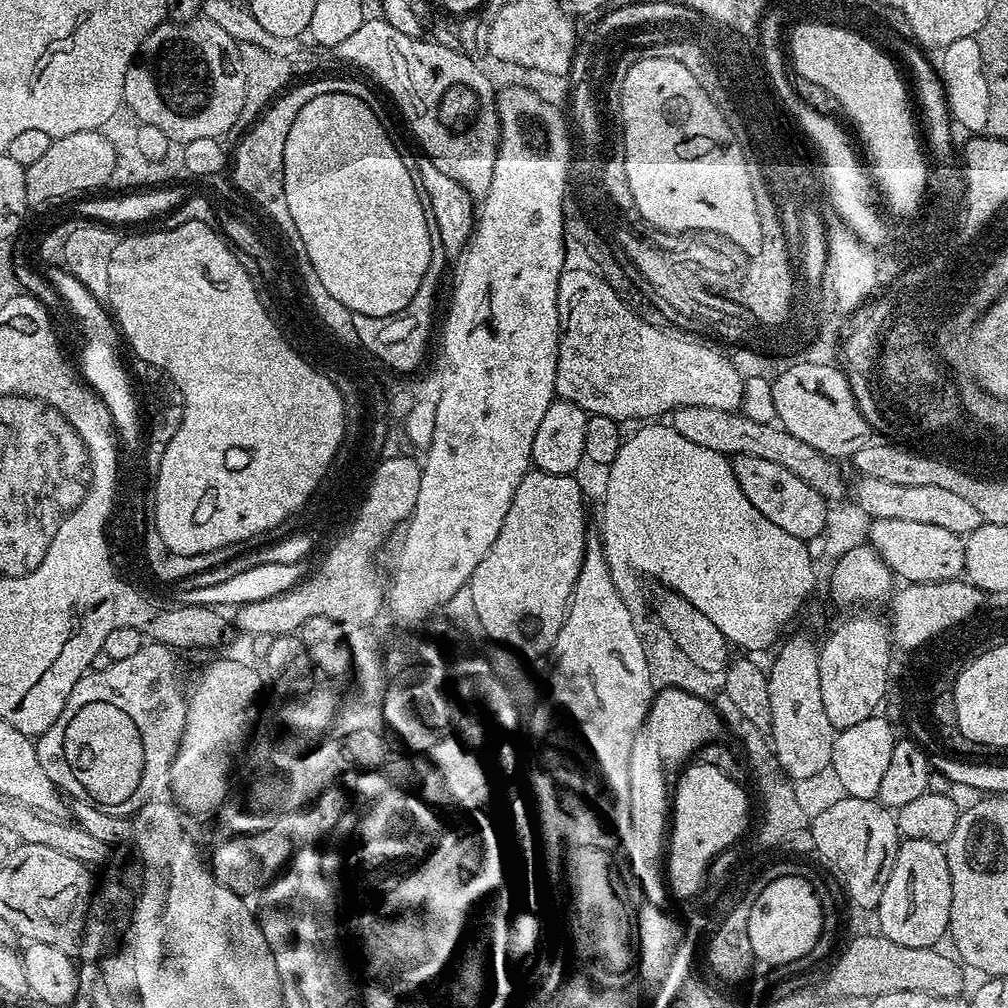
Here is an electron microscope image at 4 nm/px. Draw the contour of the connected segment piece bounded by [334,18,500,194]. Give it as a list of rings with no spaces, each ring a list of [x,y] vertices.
[[[383,18],[365,19],[364,24],[358,26],[358,30],[350,34],[350,38],[346,38],[346,42],[336,45],[334,52],[346,63],[365,68],[392,95],[393,102],[408,119],[409,130],[424,147],[423,155],[435,162],[442,174],[450,174],[450,178],[454,178],[454,182],[462,185],[467,192],[487,192],[494,174],[494,162],[498,155],[500,139],[496,88],[491,78],[470,57],[464,56],[463,51],[437,44],[432,38],[402,34],[402,30],[394,30],[394,26],[390,26]]]

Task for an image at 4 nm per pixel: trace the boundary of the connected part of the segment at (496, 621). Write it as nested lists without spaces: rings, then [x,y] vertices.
[[[530,470],[522,482],[518,482],[518,490],[514,490],[510,510],[498,538],[494,538],[494,546],[490,546],[486,558],[478,562],[466,585],[474,596],[475,609],[478,610],[479,621],[488,640],[497,640],[500,643],[497,645],[521,657],[540,656],[543,652],[551,653],[555,649],[568,605],[572,603],[572,591],[578,582],[584,557],[584,541],[590,532],[588,520],[584,517],[584,505],[586,499],[572,474],[563,476]]]

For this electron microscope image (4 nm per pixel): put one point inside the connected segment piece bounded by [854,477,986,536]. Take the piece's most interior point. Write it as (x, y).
(931, 505)

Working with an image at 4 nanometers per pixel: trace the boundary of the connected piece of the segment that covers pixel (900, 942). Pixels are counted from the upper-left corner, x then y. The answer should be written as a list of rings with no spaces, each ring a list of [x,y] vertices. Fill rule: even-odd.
[[[905,839],[898,850],[890,882],[886,882],[886,891],[882,893],[879,931],[898,946],[930,948],[939,945],[939,940],[943,936],[945,939],[948,932],[951,897],[947,851],[934,842]]]

